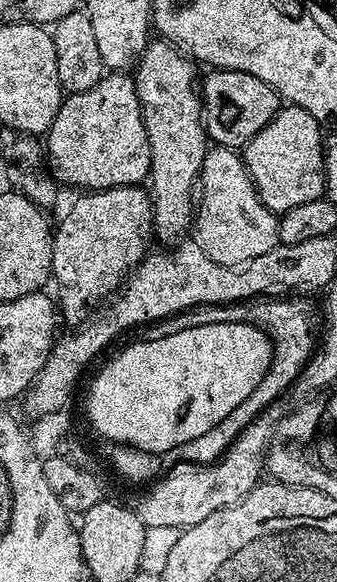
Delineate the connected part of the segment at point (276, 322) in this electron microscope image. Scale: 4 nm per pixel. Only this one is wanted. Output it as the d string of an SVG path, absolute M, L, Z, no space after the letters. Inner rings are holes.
M257 298L252 302L238 302L236 304L203 304L196 308L179 312L176 316L150 323L148 327L144 329L144 339L154 340L155 338L163 338L167 334L175 334L179 330L187 330L191 326L218 324L219 322L239 322L240 324L254 324L255 327L262 328L263 331L268 334L270 340L273 341L273 361L267 370L267 374L259 382L256 390L247 398L243 398L243 402L239 402L239 406L235 406L235 410L231 410L231 414L227 414L227 418L223 418L223 422L211 426L211 430L207 430L207 434L202 434L201 437L195 438L191 442L183 442L183 446L175 446L169 452L164 453L163 460L166 465L217 463L218 459L224 456L233 443L241 437L242 432L264 413L261 411L263 411L272 400L279 399L284 392L288 393L293 385L296 384L297 376L303 370L303 366L308 364L310 356L312 356L315 351L315 340L313 344L313 320L309 317L308 310L305 309L299 301L285 299L286 298Z

